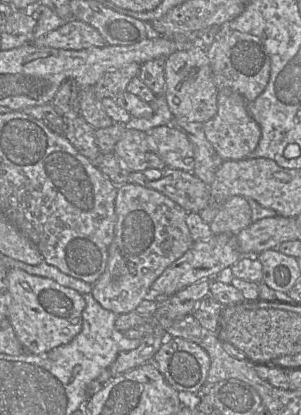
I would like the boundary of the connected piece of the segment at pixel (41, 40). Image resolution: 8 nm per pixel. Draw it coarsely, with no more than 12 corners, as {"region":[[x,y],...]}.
{"region":[[76,19],[34,39],[36,46],[76,51],[106,45]]}

